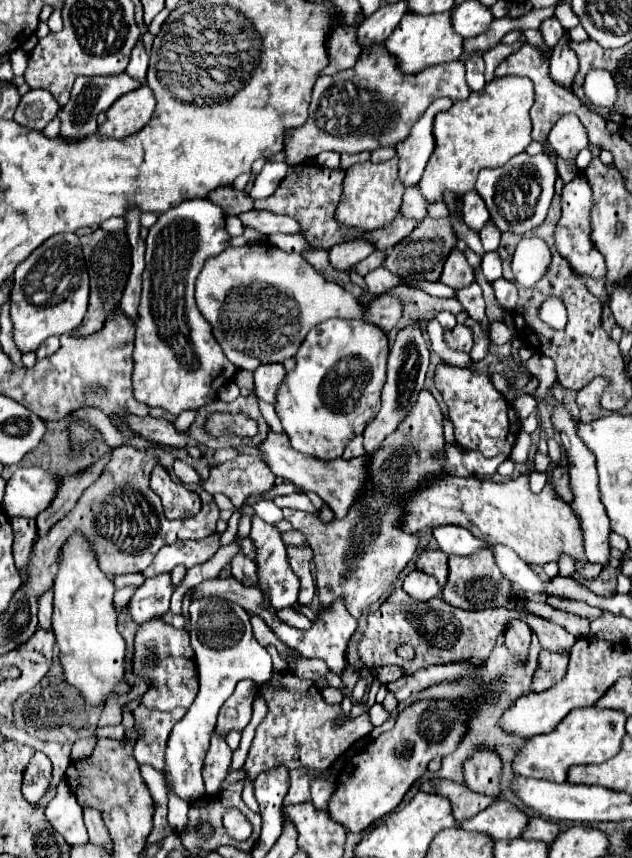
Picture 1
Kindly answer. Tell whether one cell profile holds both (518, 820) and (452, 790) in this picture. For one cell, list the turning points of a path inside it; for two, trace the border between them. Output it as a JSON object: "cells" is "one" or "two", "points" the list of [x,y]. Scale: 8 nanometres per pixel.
{"cells":"two","points":[[457,822],[463,822],[468,820],[468,818],[472,818],[472,816],[476,816],[476,814],[479,814],[499,799]]}

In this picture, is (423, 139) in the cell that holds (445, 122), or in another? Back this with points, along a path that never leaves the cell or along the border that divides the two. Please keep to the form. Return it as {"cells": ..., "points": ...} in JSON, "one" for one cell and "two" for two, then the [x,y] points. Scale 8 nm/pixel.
{"cells":"two","points":[[419,184],[431,157],[436,151],[437,144],[433,133],[435,117],[440,112],[449,110],[452,104]]}

